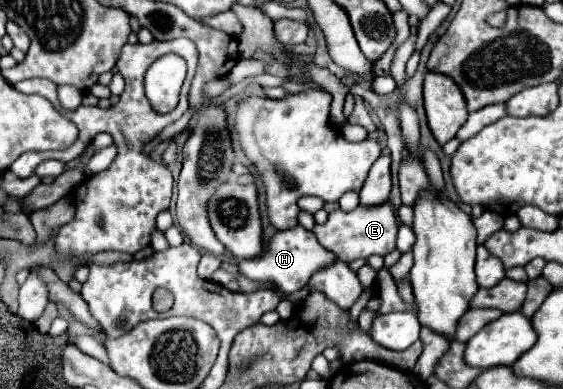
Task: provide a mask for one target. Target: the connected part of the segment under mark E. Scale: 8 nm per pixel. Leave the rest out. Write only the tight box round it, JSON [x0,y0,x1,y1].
[312,201,398,261]

